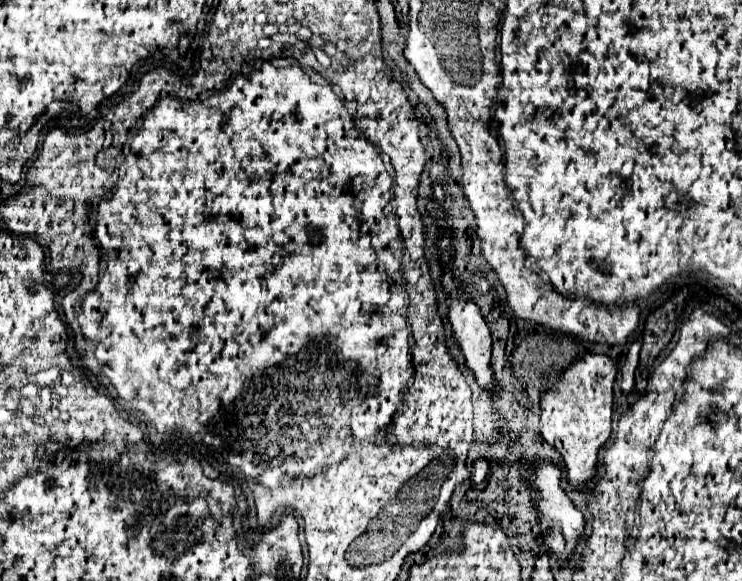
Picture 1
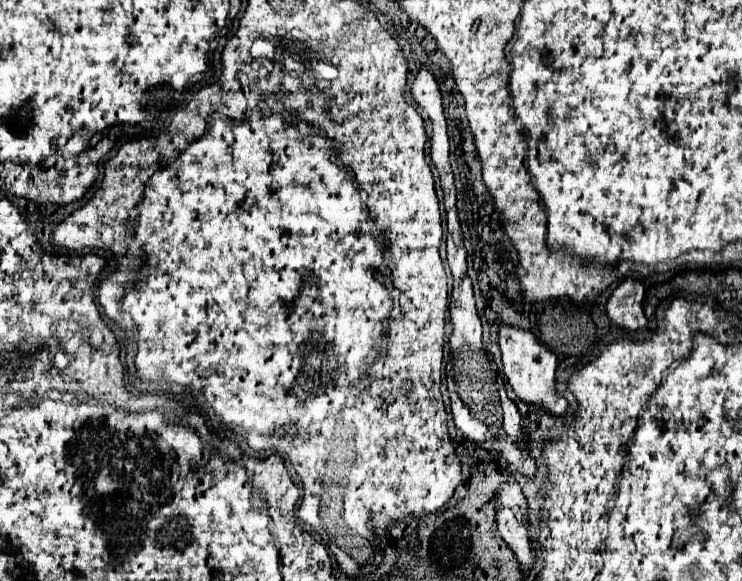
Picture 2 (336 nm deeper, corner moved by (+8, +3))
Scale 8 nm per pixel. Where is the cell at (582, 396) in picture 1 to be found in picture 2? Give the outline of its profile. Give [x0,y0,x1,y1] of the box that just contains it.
[498,325,568,415]

